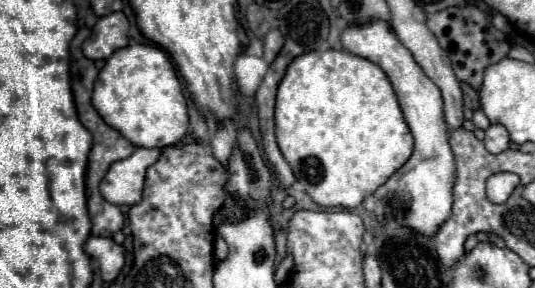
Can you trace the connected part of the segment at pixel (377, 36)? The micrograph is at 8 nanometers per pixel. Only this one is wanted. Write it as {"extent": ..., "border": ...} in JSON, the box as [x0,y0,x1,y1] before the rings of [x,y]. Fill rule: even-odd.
{"extent":[341,19,455,235],"border":[[[373,19],[371,23],[363,25],[347,25],[341,31],[341,43],[343,49],[347,49],[349,53],[365,57],[385,71],[399,99],[405,123],[415,139],[415,151],[409,157],[409,161],[385,185],[381,185],[375,191],[373,195],[377,201],[375,215],[379,221],[397,217],[403,225],[419,233],[435,235],[439,225],[451,215],[451,203],[453,203],[451,189],[455,183],[455,159],[449,147],[447,123],[443,119],[441,93],[437,85],[429,77],[425,77],[421,67],[415,63],[411,51],[407,51],[407,47],[399,43],[397,35],[393,33],[387,21]]]}

